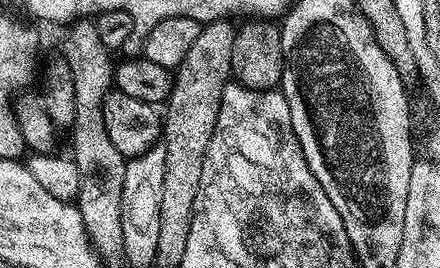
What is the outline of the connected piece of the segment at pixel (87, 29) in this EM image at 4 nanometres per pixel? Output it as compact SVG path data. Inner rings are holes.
M78 18L67 23L64 39L60 42L59 53L70 64L70 73L74 76L74 108L76 117L70 123L72 129L71 153L78 164L78 193L74 204L80 210L84 226L88 229L88 236L97 247L102 246L106 250L119 251L122 247L122 184L126 177L126 159L114 143L110 141L110 132L106 132L106 120L104 119L104 98L114 86L114 58L102 44L98 37L98 28L92 18Z

